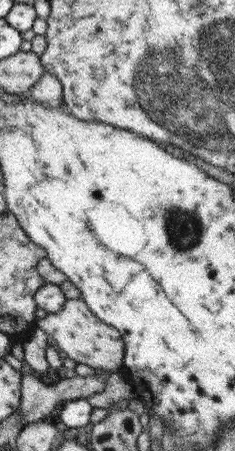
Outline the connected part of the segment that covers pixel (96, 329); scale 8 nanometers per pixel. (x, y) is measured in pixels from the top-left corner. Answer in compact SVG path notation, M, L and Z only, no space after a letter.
M82 297L66 300L64 307L58 313L48 313L34 324L47 333L50 342L62 356L69 357L77 363L85 363L94 370L108 370L110 373L122 372L125 356L122 334L115 327L100 321Z

